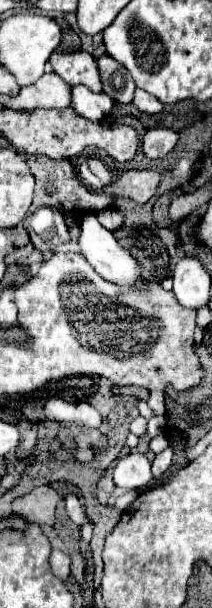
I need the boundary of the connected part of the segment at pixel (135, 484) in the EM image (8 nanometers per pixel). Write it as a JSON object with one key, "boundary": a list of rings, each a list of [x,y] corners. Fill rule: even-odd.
{"boundary":[[[131,454],[117,458],[117,466],[113,470],[115,474],[115,484],[119,488],[129,488],[129,490],[139,490],[145,488],[153,482],[151,474],[151,462],[141,456],[141,454]]]}

